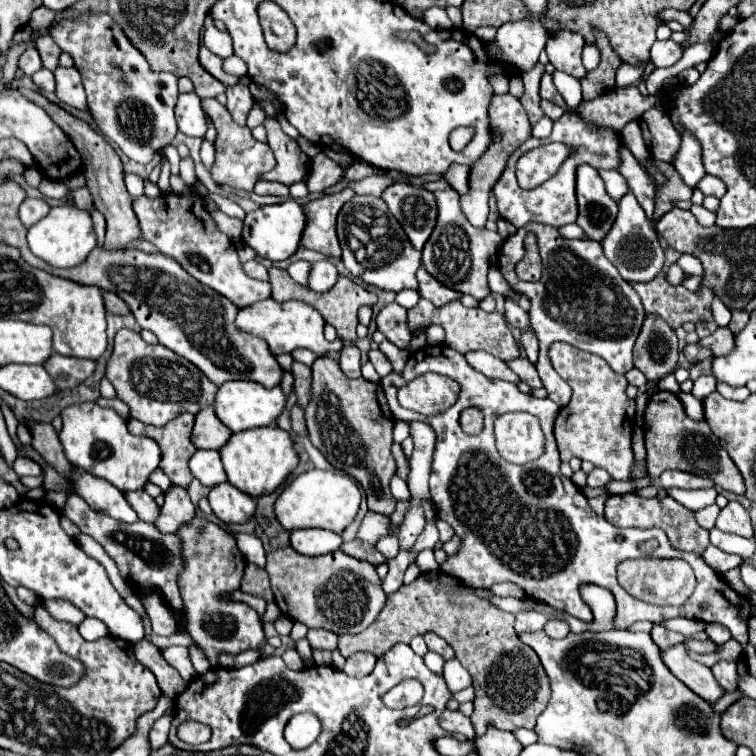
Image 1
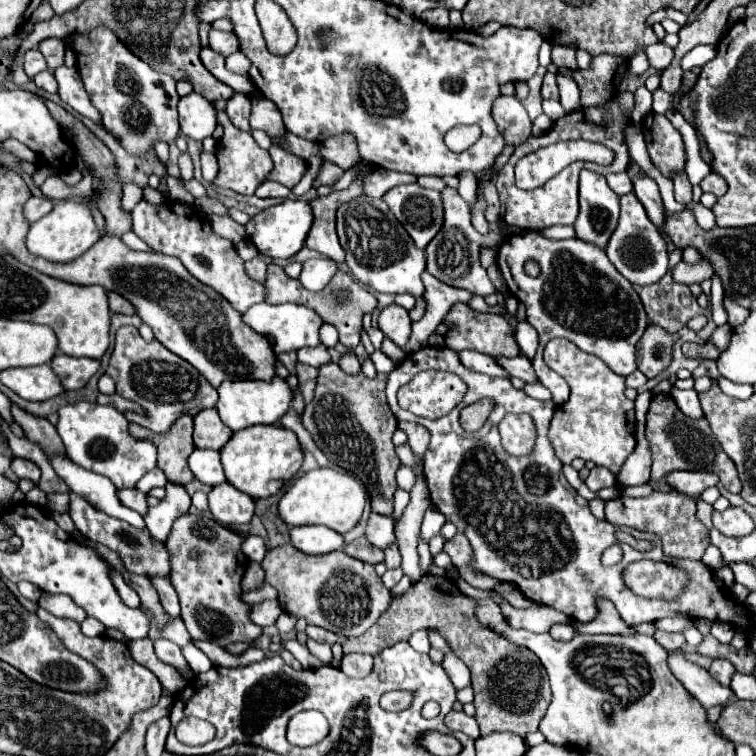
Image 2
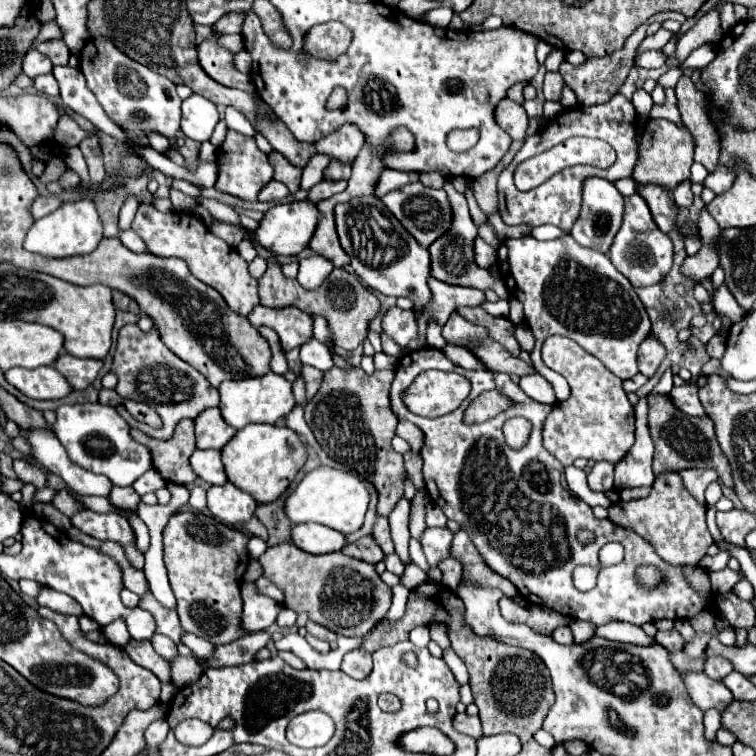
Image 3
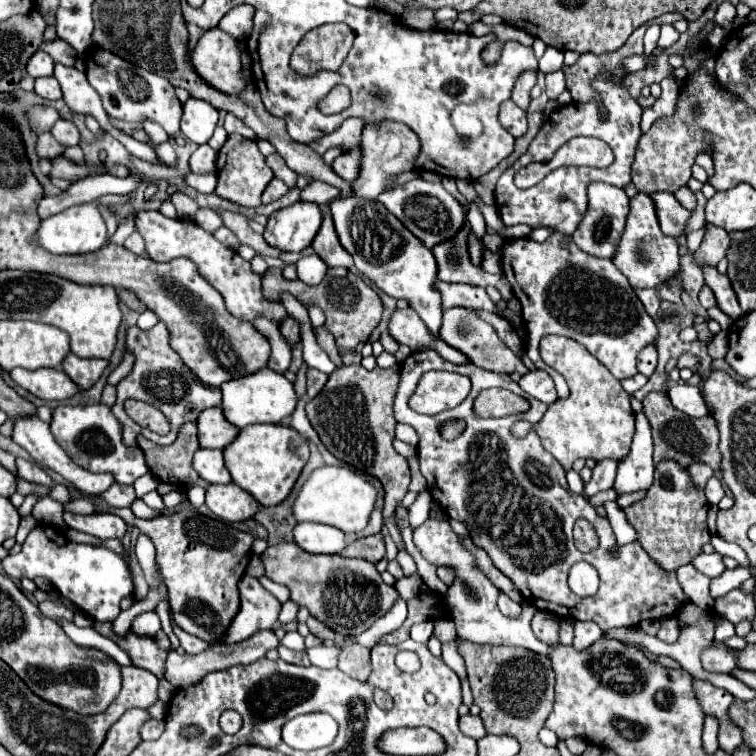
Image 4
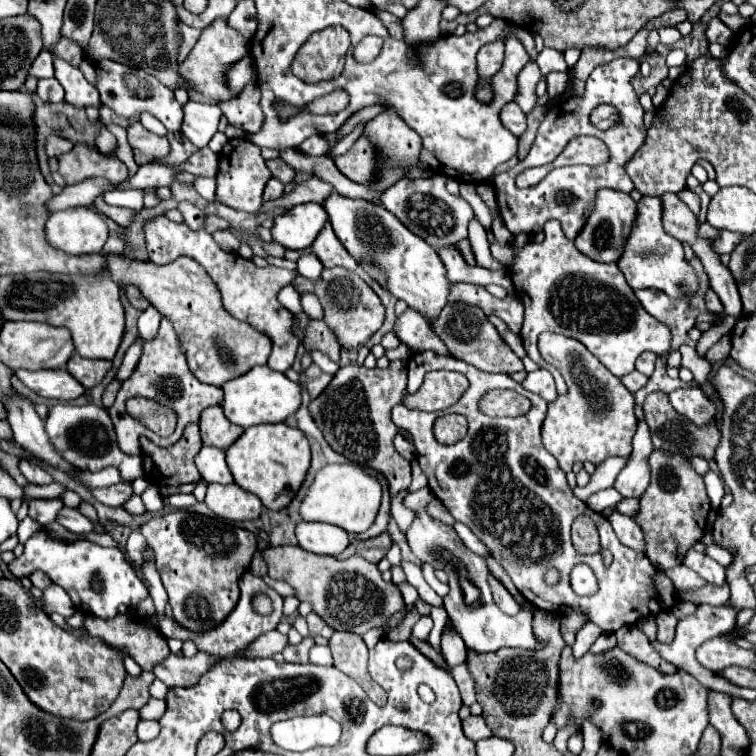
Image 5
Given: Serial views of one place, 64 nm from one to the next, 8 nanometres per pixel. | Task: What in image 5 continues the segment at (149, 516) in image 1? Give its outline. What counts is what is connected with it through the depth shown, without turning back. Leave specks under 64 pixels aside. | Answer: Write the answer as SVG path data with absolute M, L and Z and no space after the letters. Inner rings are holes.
M122 482L122 484L116 484L116 486L98 488L98 490L92 492L92 494L94 494L96 500L100 500L102 504L118 508L118 506L124 506L134 492L132 492L132 484L128 484L128 482L124 484L124 482Z

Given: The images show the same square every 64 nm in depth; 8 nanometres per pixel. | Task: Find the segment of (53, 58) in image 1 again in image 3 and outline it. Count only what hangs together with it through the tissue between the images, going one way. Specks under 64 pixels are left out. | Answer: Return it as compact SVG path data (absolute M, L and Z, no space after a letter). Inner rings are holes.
M48 40L48 42L42 42L42 44L36 44L36 50L46 54L52 64L68 64L68 56L70 56L70 50L68 46L64 44L64 40Z

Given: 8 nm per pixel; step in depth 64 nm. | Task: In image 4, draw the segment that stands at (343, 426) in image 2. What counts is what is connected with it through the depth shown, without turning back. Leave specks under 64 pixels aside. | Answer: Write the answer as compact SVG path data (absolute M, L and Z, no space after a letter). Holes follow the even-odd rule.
M342 366L336 368L330 376L322 392L306 404L306 414L312 424L312 428L318 432L324 446L342 462L348 466L380 480L386 496L384 496L384 523L390 536L398 549L404 548L405 544L397 529L394 510L402 502L404 494L408 492L410 484L410 470L406 464L406 458L400 456L392 448L394 440L394 426L396 418L392 412L396 384L400 376L400 366L382 370L374 368L372 372L364 370L362 366ZM338 388L354 388L354 390L338 390Z

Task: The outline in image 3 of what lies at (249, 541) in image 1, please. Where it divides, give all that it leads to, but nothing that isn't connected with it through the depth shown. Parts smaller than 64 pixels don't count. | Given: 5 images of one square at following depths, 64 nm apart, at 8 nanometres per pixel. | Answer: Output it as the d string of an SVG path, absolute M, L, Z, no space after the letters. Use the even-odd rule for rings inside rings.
M252 536L250 538L250 542L248 542L248 554L252 556L252 558L260 558L264 552L266 552L266 542L262 540L262 538L258 538L258 536Z

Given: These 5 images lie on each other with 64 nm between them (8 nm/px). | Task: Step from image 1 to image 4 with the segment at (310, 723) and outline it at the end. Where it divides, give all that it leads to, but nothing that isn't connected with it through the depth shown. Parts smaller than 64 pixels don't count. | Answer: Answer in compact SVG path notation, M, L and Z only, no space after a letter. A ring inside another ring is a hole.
M314 712L288 720L282 728L282 740L292 748L314 750L332 744L336 732L338 732L338 724L336 720L332 720L332 716Z

